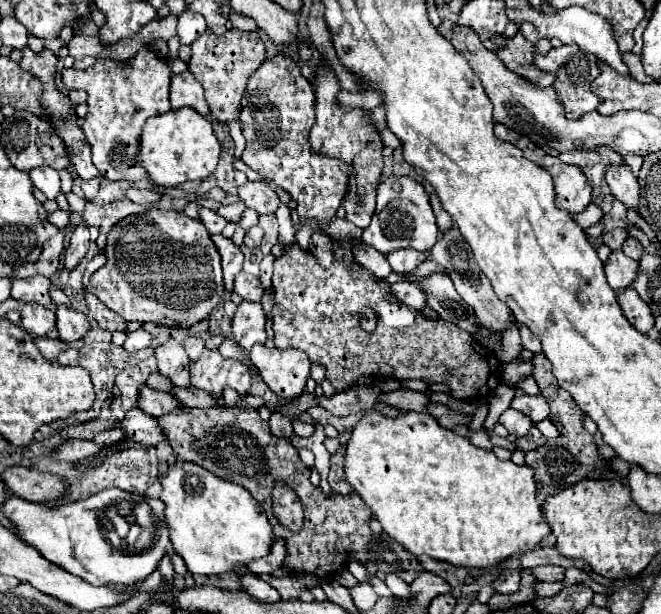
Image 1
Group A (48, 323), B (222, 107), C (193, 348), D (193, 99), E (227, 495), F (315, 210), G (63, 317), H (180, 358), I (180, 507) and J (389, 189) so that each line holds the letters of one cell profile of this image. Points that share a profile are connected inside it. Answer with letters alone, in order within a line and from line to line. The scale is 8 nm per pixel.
A
B
C
D
E I
F
G
H
J

